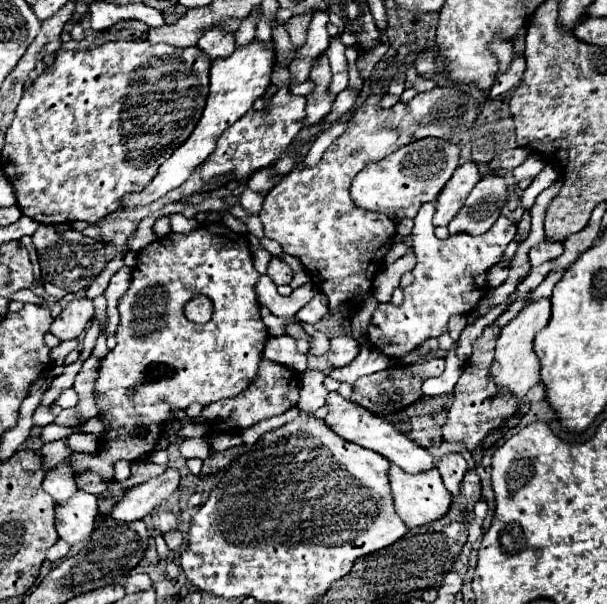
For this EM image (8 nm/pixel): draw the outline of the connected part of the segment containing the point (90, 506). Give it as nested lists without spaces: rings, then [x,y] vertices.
[[[78,489],[66,503],[56,505],[56,529],[60,539],[76,545],[90,537],[96,525],[98,497]]]

